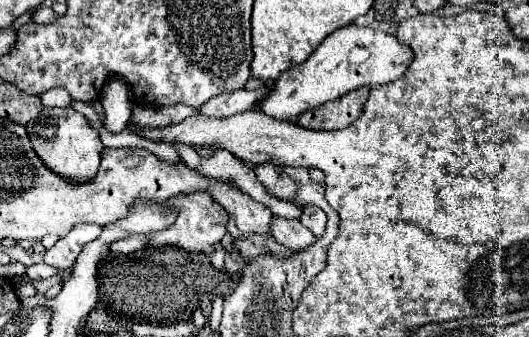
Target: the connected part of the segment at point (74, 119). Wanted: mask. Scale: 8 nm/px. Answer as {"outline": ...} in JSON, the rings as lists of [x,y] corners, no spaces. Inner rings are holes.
{"outline":[[[60,109],[62,113],[54,119],[44,117],[44,119],[36,119],[30,121],[26,125],[26,131],[30,135],[32,147],[38,153],[38,157],[46,163],[46,167],[50,167],[56,173],[62,173],[64,177],[70,177],[74,181],[88,181],[96,175],[98,165],[100,165],[100,151],[104,149],[104,145],[98,139],[98,131],[90,125],[90,121],[70,109]]]}

